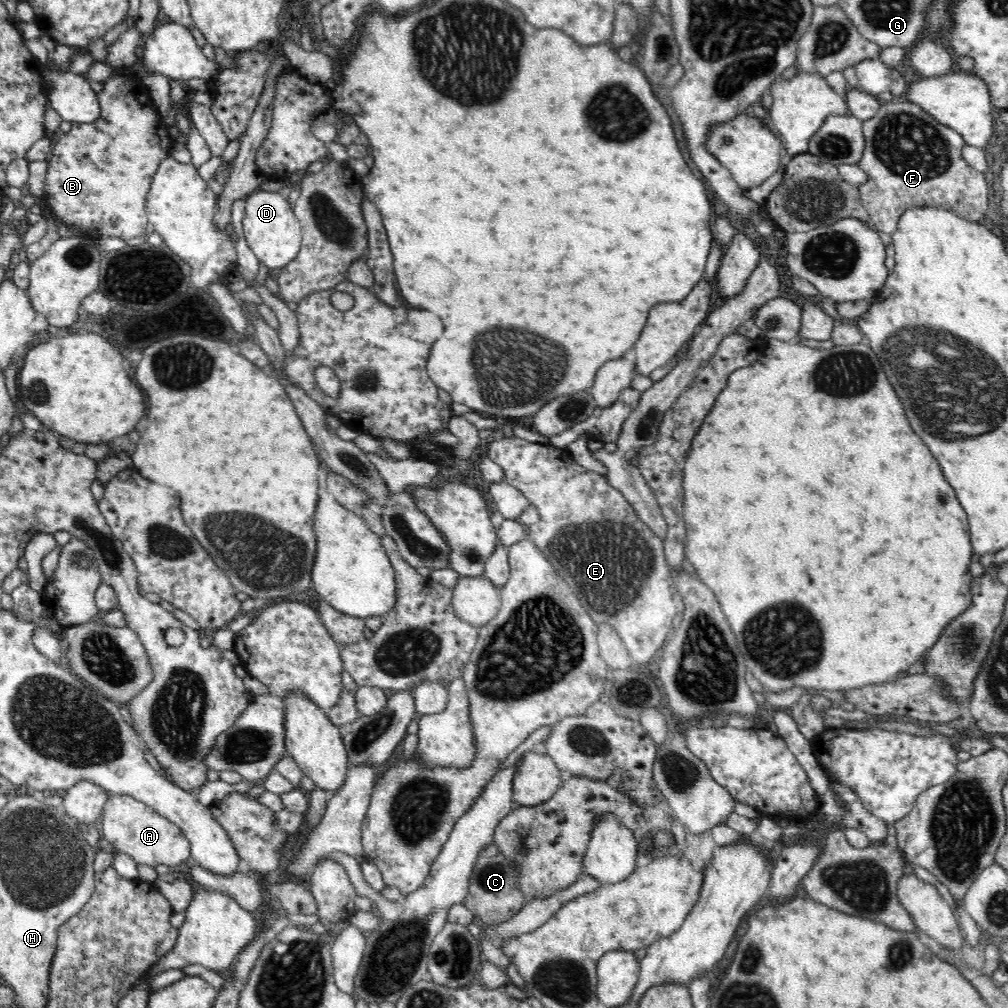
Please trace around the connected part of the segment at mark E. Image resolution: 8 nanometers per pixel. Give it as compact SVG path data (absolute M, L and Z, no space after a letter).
M504 437L503 439L494 440L488 444L487 456L496 462L505 473L505 482L515 486L527 499L530 504L533 504L539 512L539 521L533 525L526 526L526 536L542 551L542 554L550 561L550 564L556 569L556 572L570 585L570 588L574 591L574 594L580 598L582 604L588 604L586 610L590 612L590 616L596 620L596 622L610 622L614 626L614 630L618 632L618 636L622 638L630 658L632 658L635 664L651 665L655 662L657 655L663 645L670 637L672 632L672 618L677 615L678 612L682 612L684 609L683 599L678 592L678 589L674 586L674 581L671 575L668 561L664 557L664 547L662 547L662 539L658 538L651 528L648 528L636 514L636 511L632 508L632 505L624 498L624 495L616 490L607 479L606 476L597 474L596 472L586 470L586 468L577 464L570 456L568 449L557 449L544 443L529 442L518 437Z

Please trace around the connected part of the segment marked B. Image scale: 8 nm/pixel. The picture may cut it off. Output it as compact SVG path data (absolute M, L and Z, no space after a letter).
M134 66L115 70L112 78L103 83L104 89L96 93L100 101L100 119L92 125L74 123L68 134L57 133L52 139L42 205L67 227L78 228L93 240L100 236L114 236L128 241L142 236L146 230L148 220L144 204L152 186L152 176L156 174L158 164L168 158L174 140Z

